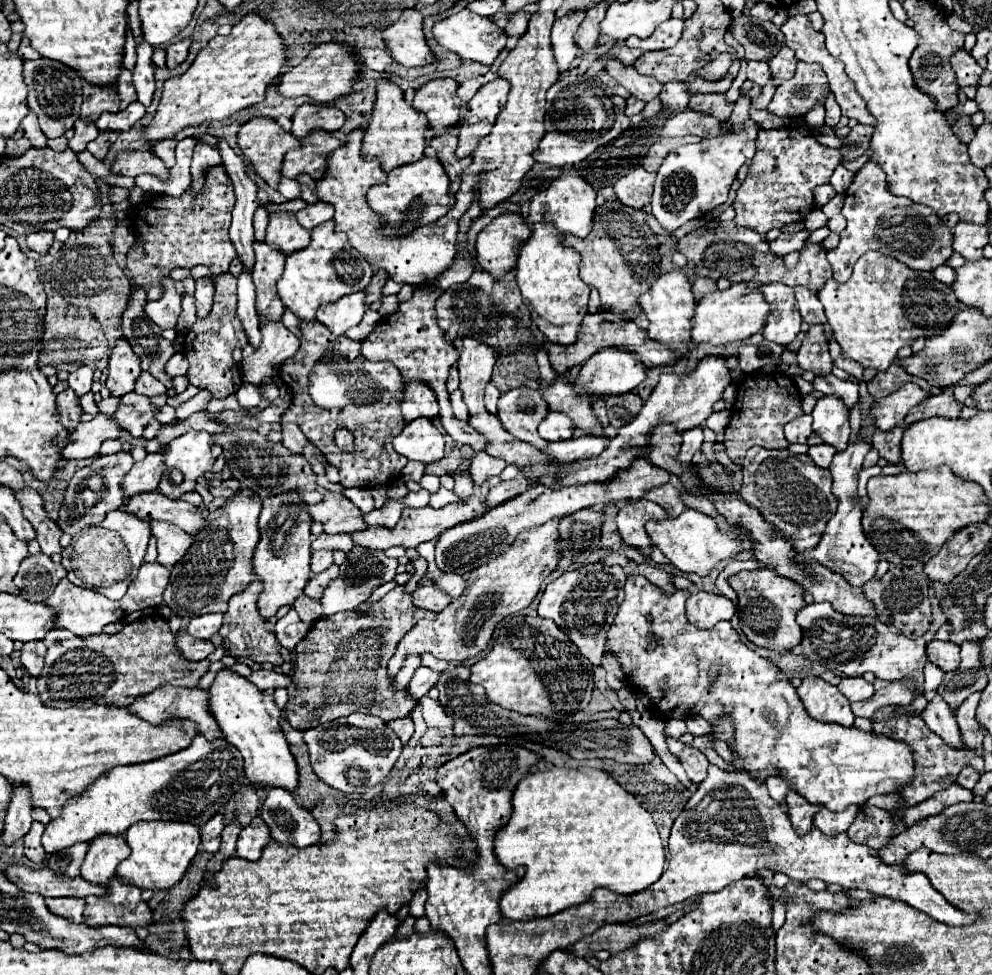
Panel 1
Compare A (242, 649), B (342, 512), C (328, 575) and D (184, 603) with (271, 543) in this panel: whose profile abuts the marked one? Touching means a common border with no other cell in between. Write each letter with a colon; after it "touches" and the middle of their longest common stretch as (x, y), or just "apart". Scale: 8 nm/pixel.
A: touches (257, 600)
B: touches (309, 513)
C: touches (307, 583)
D: touches (258, 541)

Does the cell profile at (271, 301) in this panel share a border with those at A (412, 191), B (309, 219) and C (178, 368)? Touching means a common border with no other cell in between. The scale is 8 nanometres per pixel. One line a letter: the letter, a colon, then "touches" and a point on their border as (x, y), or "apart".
A: apart
B: apart
C: apart

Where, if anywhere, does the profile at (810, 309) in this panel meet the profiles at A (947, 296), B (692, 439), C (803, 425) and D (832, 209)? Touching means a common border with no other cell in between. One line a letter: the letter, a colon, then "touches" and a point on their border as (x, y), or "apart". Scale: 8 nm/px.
A: touches (825, 314)
B: apart
C: apart
D: apart

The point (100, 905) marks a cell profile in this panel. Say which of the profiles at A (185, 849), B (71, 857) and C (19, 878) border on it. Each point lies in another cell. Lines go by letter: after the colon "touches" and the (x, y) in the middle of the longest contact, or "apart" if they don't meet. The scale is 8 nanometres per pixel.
A: touches (127, 883)
B: apart
C: touches (98, 896)

